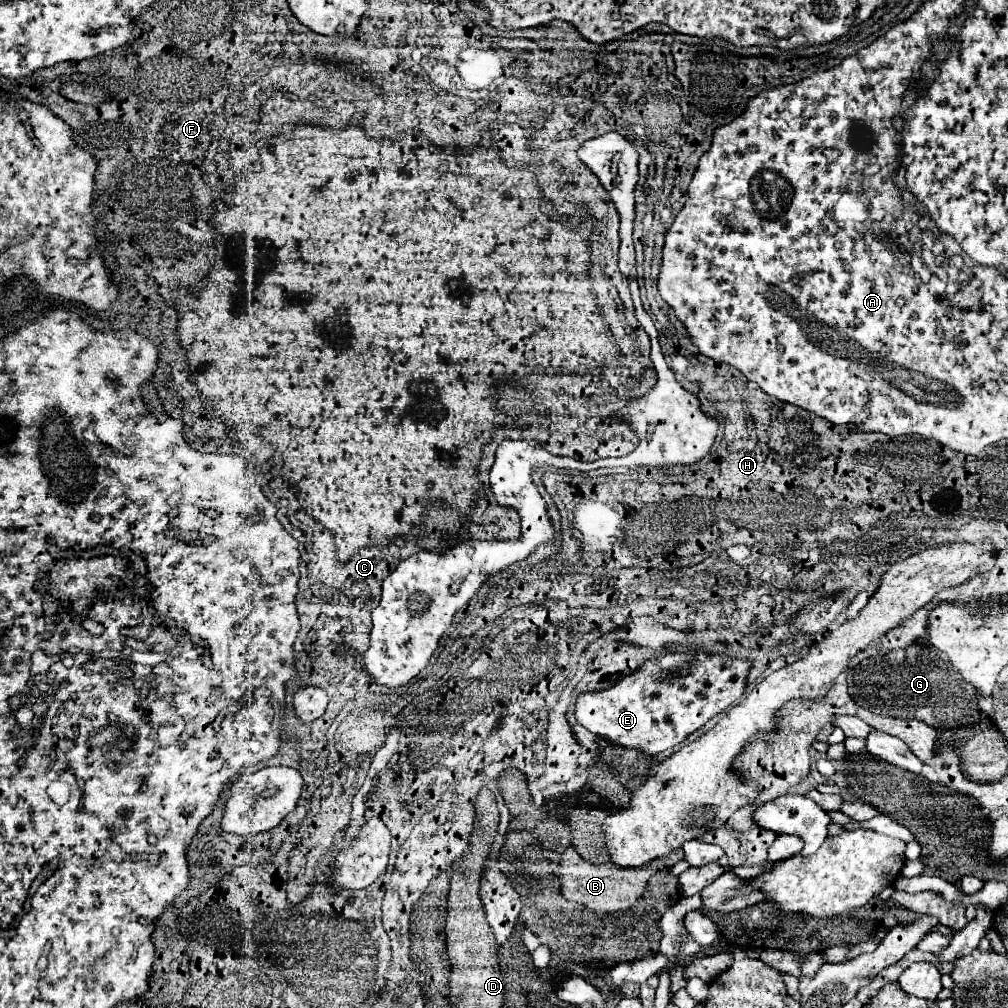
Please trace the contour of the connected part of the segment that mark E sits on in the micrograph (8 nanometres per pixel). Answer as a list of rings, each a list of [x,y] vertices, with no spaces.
[[[702,649],[668,653],[668,655],[662,655],[660,659],[658,657],[648,659],[632,675],[622,677],[608,689],[582,693],[576,699],[574,717],[584,729],[606,739],[614,747],[634,749],[634,751],[642,751],[646,755],[658,757],[662,751],[680,745],[690,733],[704,727],[714,715],[732,707],[746,691],[746,685],[748,685],[746,677],[748,677],[750,667],[752,667],[752,663],[746,659],[734,659],[734,657],[724,657],[718,653],[706,653]]]

